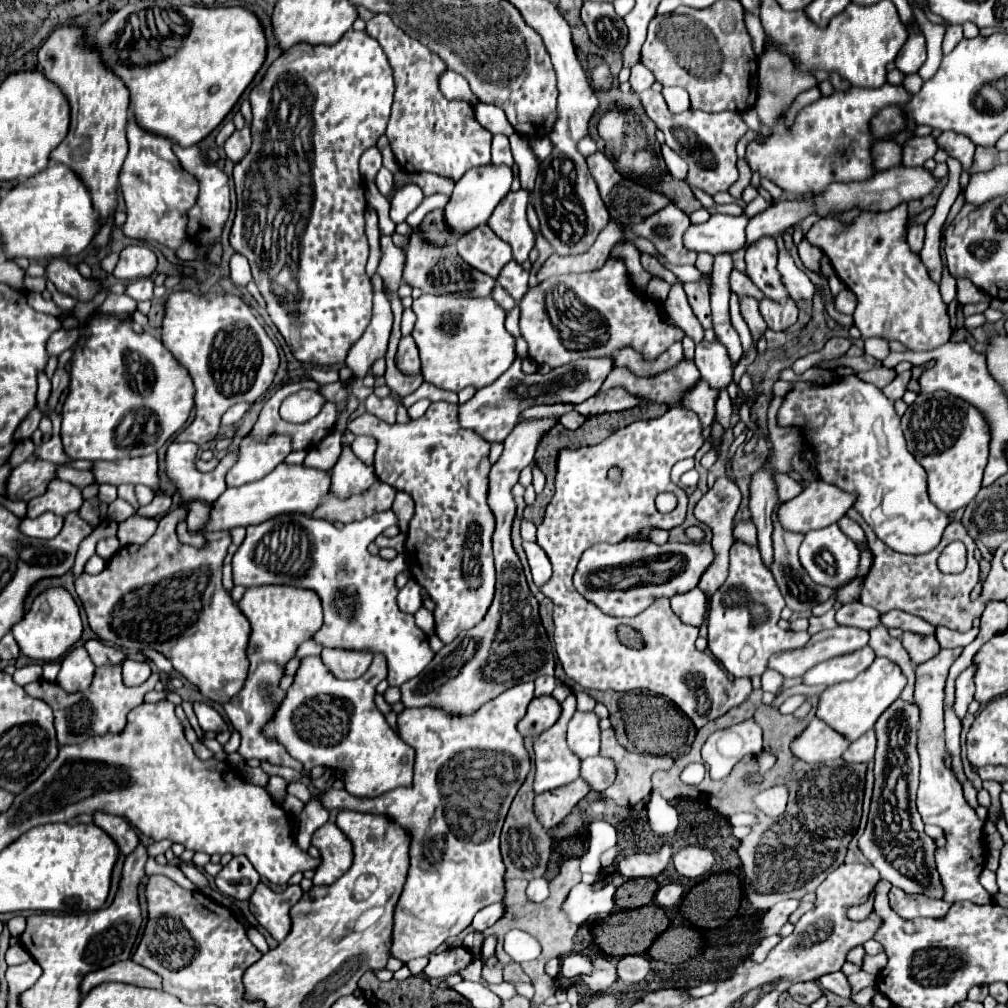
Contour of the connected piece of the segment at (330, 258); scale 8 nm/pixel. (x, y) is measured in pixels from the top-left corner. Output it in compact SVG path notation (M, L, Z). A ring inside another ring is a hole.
M347 30L343 34L341 42L333 46L309 46L309 44L299 44L291 48L289 52L281 54L265 72L263 80L255 84L255 88L249 94L249 102L253 108L253 124L251 124L251 134L253 134L253 144L249 154L235 164L233 168L233 180L235 180L235 192L237 192L237 214L239 220L233 220L229 242L235 248L235 252L241 252L245 256L245 248L257 252L251 258L251 270L257 278L257 286L265 296L267 302L267 312L273 320L273 324L279 328L283 334L287 346L291 348L293 356L303 364L317 364L317 366L333 366L333 364L343 364L349 348L353 342L359 340L359 336L365 332L369 320L371 320L371 298L373 298L373 288L369 282L369 276L365 272L367 256L369 256L369 244L365 236L365 182L359 174L359 156L363 154L365 148L375 146L377 138L385 134L387 122L389 122L389 110L393 102L393 70L391 64L381 50L377 40L371 40L365 32L357 30ZM295 280L299 288L297 302L277 302L277 294L295 294Z

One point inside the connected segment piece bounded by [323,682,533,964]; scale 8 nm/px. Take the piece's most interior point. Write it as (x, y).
(467, 770)

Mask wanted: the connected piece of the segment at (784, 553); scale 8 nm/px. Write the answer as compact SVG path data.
M773 514L773 524L775 524L775 530L773 530L773 548L775 548L775 562L771 566L771 572L781 588L781 594L787 602L787 606L793 610L793 612L811 612L813 606L821 604L821 602L827 602L833 594L831 588L825 588L825 586L817 586L815 582L811 582L809 574L803 570L803 566L799 564L799 556L797 556L797 548L799 544L803 542L803 534L795 534L795 532L787 532L779 526L775 514Z

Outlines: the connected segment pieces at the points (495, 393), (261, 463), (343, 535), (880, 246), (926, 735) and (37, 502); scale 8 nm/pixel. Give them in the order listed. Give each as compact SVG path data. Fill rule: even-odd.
M583 358L565 366L559 366L547 374L525 374L521 370L521 362L515 360L513 366L499 378L495 380L491 386L485 386L481 390L475 392L475 396L471 400L467 400L465 404L459 404L459 424L463 428L471 428L479 426L477 432L479 436L483 436L487 442L501 442L505 440L519 414L535 404L555 404L555 402L573 402L573 404L581 404L583 400L591 398L603 384L603 380L607 378L607 374L613 368L613 358Z
M271 436L267 442L255 444L251 438L243 438L239 450L239 462L227 472L227 486L255 482L269 474L291 452L291 440L287 436Z
M385 510L383 514L373 514L373 516L369 516L369 518L365 518L365 520L361 520L361 522L353 522L353 524L347 524L345 526L345 532L339 532L339 528L335 528L331 522L327 522L327 520L315 520L315 518L311 518L311 516L305 516L305 514L285 514L285 516L277 516L277 518L271 518L271 520L267 520L267 522L263 522L263 524L257 524L257 526L247 526L247 538L243 540L243 544L239 546L239 550L235 552L235 556L233 556L233 584L235 586L245 586L245 588L249 588L249 586L253 586L253 584L257 584L257 582L261 582L261 584L293 584L293 586L299 586L299 588L311 588L311 590L315 590L317 594L319 594L319 598L321 598L321 602L323 602L323 614L325 614L325 622L323 622L323 626L321 626L321 630L319 632L315 632L315 636L313 636L313 640L317 642L317 644L321 644L323 648L341 648L341 650L365 650L365 652L381 652L381 654L385 654L385 658L387 658L387 681L391 686L399 686L399 684L403 684L403 682L407 682L407 680L411 680L411 678L415 678L431 660L433 660L433 650L429 648L429 642L427 642L427 636L425 636L425 632L423 630L419 630L417 626L415 626L415 622L413 622L413 616L411 614L403 614L399 608L397 608L397 602L395 602L395 598L397 598L397 592L399 592L399 588L395 586L395 576L401 572L401 570L405 570L407 568L405 554L400 553L392 560L383 560L381 556L374 556L369 554L367 550L367 544L371 544L385 528L389 528L389 526L393 526L393 524L397 524L399 520L397 520L397 514L393 512L393 510ZM281 528L283 528L283 558L281 558L281 550L279 550L279 546L281 546L281 542L279 542L279 534L281 534Z
M899 204L889 212L877 212L877 214L863 212L859 218L853 220L853 224L821 218L807 232L807 240L829 256L835 274L845 282L849 290L855 292L857 308L853 316L855 316L855 326L859 328L863 340L879 336L885 340L899 340L905 348L915 352L933 350L943 346L951 338L949 312L947 312L947 304L941 300L939 286L929 280L927 268L921 264L921 258L913 254L907 246L905 224L907 224L907 204Z
M941 648L937 656L929 658L923 664L915 666L915 704L921 710L921 724L919 724L919 756L921 756L921 784L917 790L917 810L925 824L941 826L947 834L947 844L943 848L937 848L935 860L937 870L941 874L943 886L945 886L945 902L957 902L957 900L969 900L975 904L989 904L991 896L989 892L979 884L979 874L985 864L987 848L983 844L983 822L977 818L975 810L965 802L963 790L959 782L955 780L953 772L945 764L945 728L943 728L943 690L945 680L951 664L963 648Z
M53 478L47 486L47 492L43 496L37 496L29 500L27 506L27 518L37 518L43 512L53 512L57 516L67 516L71 512L77 512L83 504L83 494L77 486L63 482L59 478Z

